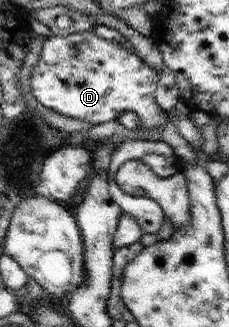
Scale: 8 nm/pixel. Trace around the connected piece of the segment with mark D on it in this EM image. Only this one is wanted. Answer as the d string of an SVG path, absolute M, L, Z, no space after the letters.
M92 30L45 38L30 82L38 102L70 118L99 124L117 119L124 112L135 112L140 115L138 130L148 131L146 139L156 140L156 127L169 120L154 98L159 74L122 44L101 38Z

